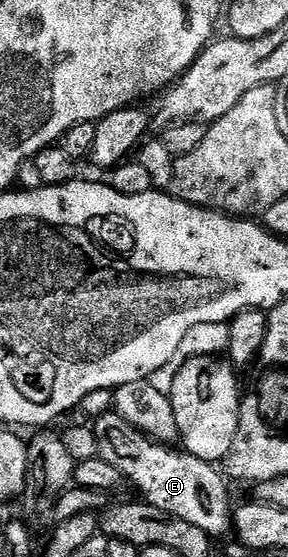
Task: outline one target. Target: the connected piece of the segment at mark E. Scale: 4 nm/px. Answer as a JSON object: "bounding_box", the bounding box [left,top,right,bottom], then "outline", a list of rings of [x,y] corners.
{"bounding_box":[92,410,232,538],"outline":[[[113,410],[97,417],[92,427],[98,443],[97,459],[116,466],[123,481],[127,485],[132,484],[145,503],[156,506],[156,510],[164,510],[164,514],[192,522],[192,526],[204,530],[204,534],[212,538],[231,531],[232,503],[230,492],[226,489],[228,480],[219,469],[219,473],[214,469],[217,467],[211,461],[201,460],[191,452],[151,440],[136,430],[136,426],[124,422],[124,418],[120,418]]]}

